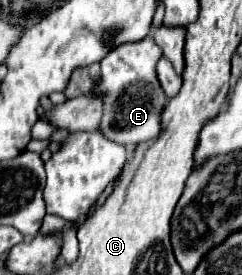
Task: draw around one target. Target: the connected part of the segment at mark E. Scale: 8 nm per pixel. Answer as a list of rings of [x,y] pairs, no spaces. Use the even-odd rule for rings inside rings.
[[[144,38],[134,44],[116,46],[100,62],[100,76],[92,88],[92,94],[104,104],[98,132],[106,140],[134,148],[136,144],[160,134],[160,116],[164,104],[168,102],[156,76],[156,64],[160,58],[162,50],[158,48],[158,44],[152,38]]]

